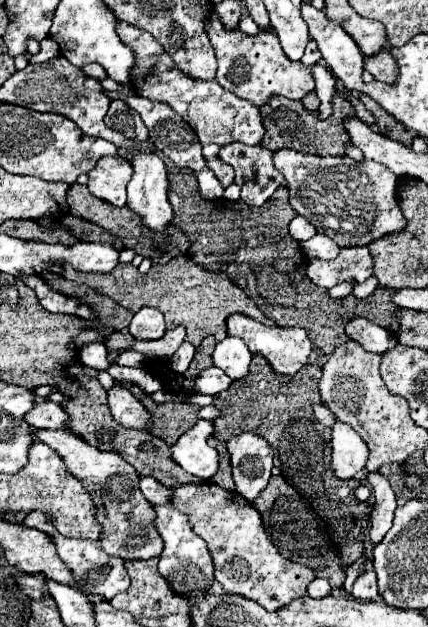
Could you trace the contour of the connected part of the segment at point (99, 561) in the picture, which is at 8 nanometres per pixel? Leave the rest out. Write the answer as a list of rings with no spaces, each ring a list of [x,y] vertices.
[[[41,511],[29,513],[29,515],[23,519],[23,525],[25,525],[25,527],[39,529],[39,531],[51,535],[53,543],[57,545],[57,553],[59,553],[61,561],[69,565],[71,573],[75,573],[75,575],[73,575],[75,581],[77,581],[77,583],[75,583],[75,589],[79,589],[81,593],[99,595],[99,597],[111,601],[117,593],[129,589],[129,575],[127,575],[125,565],[123,565],[123,559],[107,555],[107,553],[101,549],[99,539],[97,539],[97,541],[91,541],[91,539],[67,539],[67,537],[63,537],[51,523],[47,523],[47,521],[43,519],[43,513],[41,513]]]

